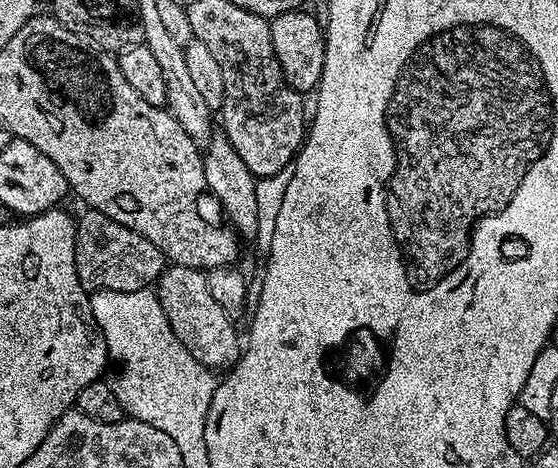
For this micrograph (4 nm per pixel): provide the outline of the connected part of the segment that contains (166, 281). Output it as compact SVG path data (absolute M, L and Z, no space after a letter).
M168 265L156 280L154 290L162 305L162 313L166 313L166 321L170 321L170 329L174 329L178 341L186 345L190 357L213 369L231 368L240 357L242 339L236 336L237 324L214 301L207 274L198 267Z

